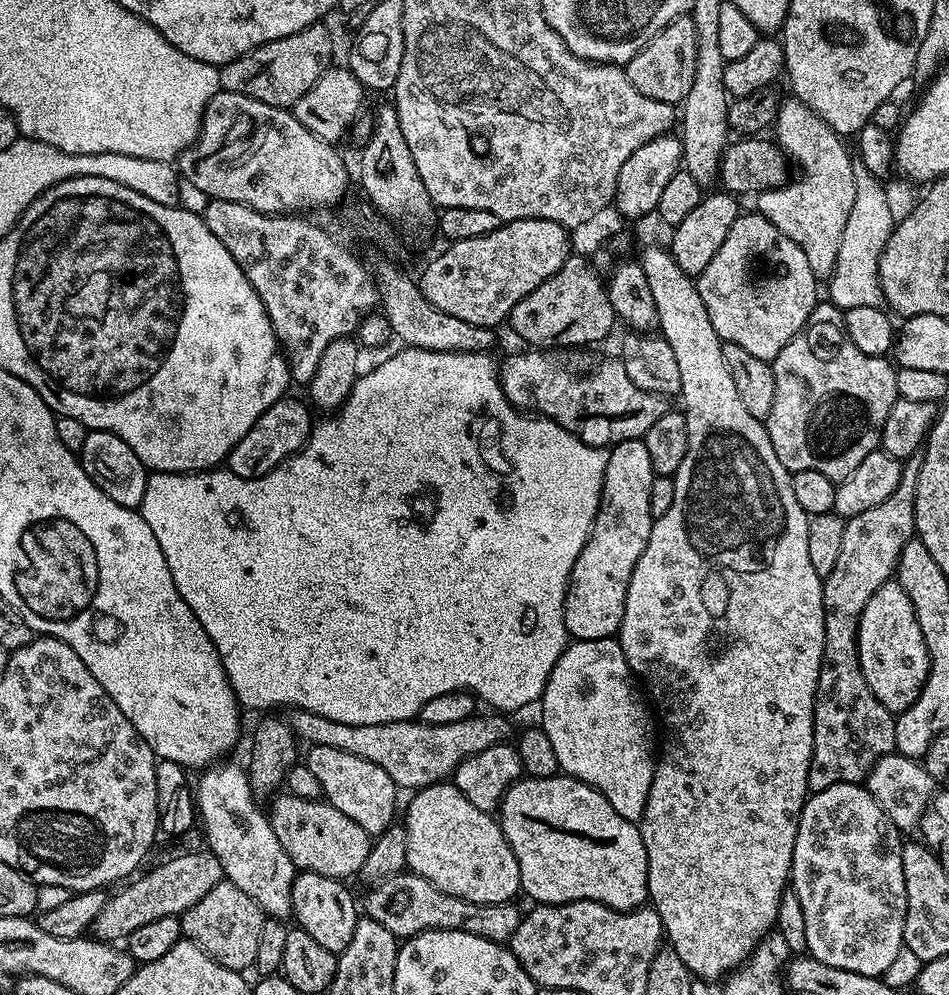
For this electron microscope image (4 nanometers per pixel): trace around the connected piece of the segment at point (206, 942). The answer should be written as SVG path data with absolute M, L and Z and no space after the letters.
M222 882L218 886L214 886L214 890L210 890L210 894L206 894L206 898L202 898L202 902L194 902L194 906L190 906L184 911L180 916L180 930L187 939L199 946L205 954L214 958L214 962L244 974L247 973L247 968L251 969L255 965L258 958L258 938L262 938L262 926L265 919L266 916L259 905L256 904L254 897L243 893L234 884Z

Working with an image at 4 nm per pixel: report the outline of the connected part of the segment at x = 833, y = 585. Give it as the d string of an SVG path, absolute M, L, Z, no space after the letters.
M923 455L903 461L897 489L878 506L871 506L844 525L838 563L824 581L824 649L814 706L814 746L808 771L809 793L821 792L835 784L860 784L883 756L896 752L896 716L866 686L858 658L858 626L866 602L878 586L893 579L902 546L913 539L916 530L916 495Z

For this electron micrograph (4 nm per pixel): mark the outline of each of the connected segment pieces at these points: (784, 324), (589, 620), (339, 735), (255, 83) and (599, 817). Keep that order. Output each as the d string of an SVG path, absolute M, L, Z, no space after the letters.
M742 214L730 226L730 234L726 234L726 242L718 246L718 254L710 258L710 266L695 277L698 294L702 294L702 306L706 306L706 314L710 314L710 326L719 334L721 341L734 346L742 346L754 358L762 358L771 362L775 356L804 328L804 323L815 310L818 297L816 287L818 281L814 270L810 270L810 262L806 262L806 254L778 226L771 224L766 217L759 214Z
M643 439L627 440L609 451L600 509L586 546L582 546L578 562L574 562L564 599L564 621L572 640L615 637L620 631L628 583L634 574L634 566L638 566L638 558L642 558L642 550L646 550L646 542L650 542L654 519L650 514L653 475L650 454Z
M301 708L291 709L286 719L297 741L311 746L334 746L334 750L346 750L346 754L358 754L366 762L374 762L390 774L397 789L412 788L419 790L429 784L447 781L463 760L486 746L505 743L512 732L508 725L509 717L504 714L475 714L468 720L450 722L449 725L430 725L419 719L386 722L374 726L350 726L346 722L334 722L334 718L322 718Z
M317 22L306 26L298 34L266 42L234 62L220 68L220 86L225 92L246 94L258 102L266 102L275 108L291 109L293 104L322 78L325 70L333 67L332 36L324 29L323 23Z
M563 774L546 778L537 778L537 776L521 778L506 790L498 809L498 819L506 842L510 842L510 850L514 850L514 858L518 858L518 874L523 895L528 895L537 905L569 904L575 900L589 900L598 902L602 906L610 906L619 912L632 912L635 908L645 907L648 900L648 859L639 827L633 821L622 818L622 814L618 814L618 810L614 810L614 806L610 806L610 802L606 802L606 798L589 784L584 784L581 780L574 779L573 776Z

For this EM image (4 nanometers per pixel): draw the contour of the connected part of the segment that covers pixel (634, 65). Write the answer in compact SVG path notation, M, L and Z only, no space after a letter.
M685 14L654 34L654 38L623 65L623 70L638 94L654 98L654 102L680 106L686 94L690 94L690 86L694 86L694 66L698 66L698 30L694 30L691 15Z

